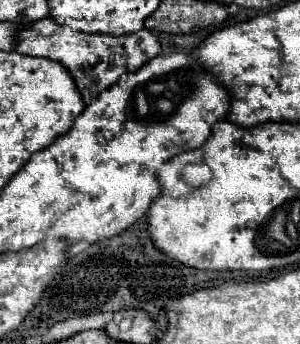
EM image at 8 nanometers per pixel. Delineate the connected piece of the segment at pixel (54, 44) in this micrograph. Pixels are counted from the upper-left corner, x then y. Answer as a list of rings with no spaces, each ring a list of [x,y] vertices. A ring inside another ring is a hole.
[[[45,17],[45,19],[33,23],[33,27],[29,27],[29,31],[25,31],[25,35],[21,35],[21,47],[17,47],[17,51],[25,53],[25,55],[47,57],[47,59],[63,63],[69,69],[69,73],[73,75],[73,79],[83,95],[83,101],[89,105],[93,99],[97,99],[97,95],[101,91],[105,91],[107,87],[117,83],[117,79],[123,73],[137,71],[137,67],[145,65],[149,59],[159,55],[161,43],[149,29],[141,29],[137,33],[121,35],[121,37],[99,35],[99,33],[93,35],[93,33],[73,31],[69,27],[55,23],[51,17]]]

